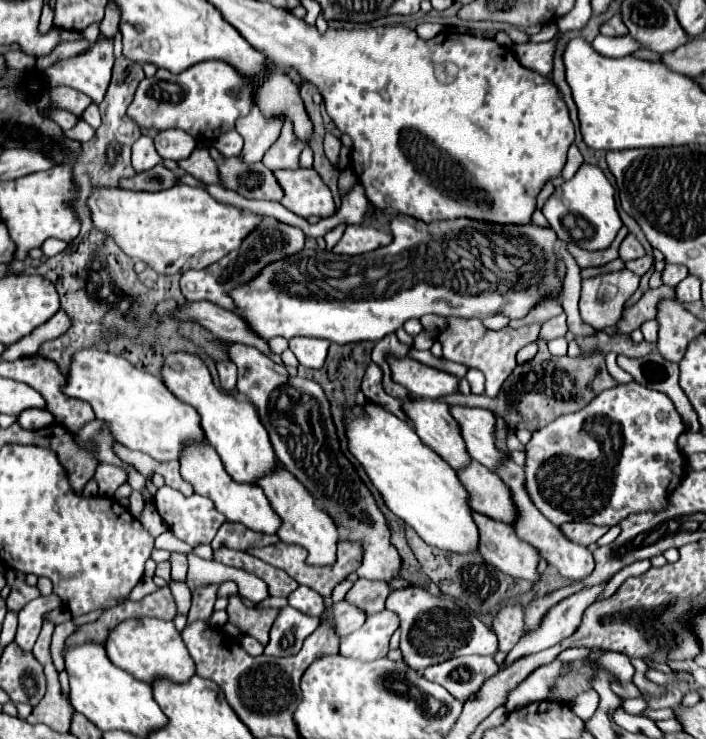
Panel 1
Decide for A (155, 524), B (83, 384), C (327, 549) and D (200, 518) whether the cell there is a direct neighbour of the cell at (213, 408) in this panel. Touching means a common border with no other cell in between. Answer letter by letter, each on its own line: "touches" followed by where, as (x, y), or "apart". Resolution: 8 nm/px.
A: apart
B: touches (187, 404)
C: touches (269, 474)
D: apart

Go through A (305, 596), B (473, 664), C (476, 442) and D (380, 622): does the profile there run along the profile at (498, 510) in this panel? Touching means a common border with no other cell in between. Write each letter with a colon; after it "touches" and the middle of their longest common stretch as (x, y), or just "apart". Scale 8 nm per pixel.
A: apart
B: apart
C: touches (481, 464)
D: apart

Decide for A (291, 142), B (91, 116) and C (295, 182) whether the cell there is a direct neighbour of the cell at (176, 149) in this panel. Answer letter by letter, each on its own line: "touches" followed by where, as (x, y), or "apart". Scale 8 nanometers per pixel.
A: apart
B: apart
C: apart

